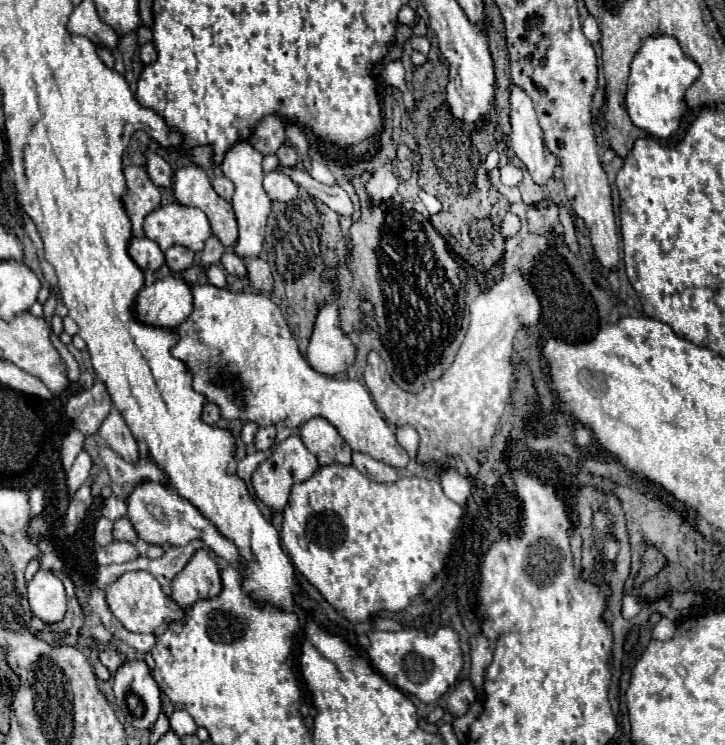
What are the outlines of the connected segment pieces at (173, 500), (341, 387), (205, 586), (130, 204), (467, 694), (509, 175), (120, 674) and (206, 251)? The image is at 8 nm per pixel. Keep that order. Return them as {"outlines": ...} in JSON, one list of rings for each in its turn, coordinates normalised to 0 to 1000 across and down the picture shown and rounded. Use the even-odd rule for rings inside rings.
{"outlines":[[[[199,646],[185,654],[185,659],[174,670],[174,678],[177,678],[177,689],[174,689],[177,697],[182,699],[190,721],[199,723],[201,729],[257,732],[265,723],[279,723],[298,745],[309,748],[317,758],[331,761],[331,756],[326,756],[326,732],[314,729],[314,723],[309,723],[298,713],[298,707],[287,702],[287,697],[281,697],[281,691],[276,691],[276,686],[265,675],[259,675],[259,670],[243,664],[243,659],[237,659],[234,654],[212,646]]],[[[268,383],[265,393],[268,417],[251,436],[243,439],[248,455],[237,466],[237,477],[259,490],[268,503],[268,522],[276,525],[287,538],[298,541],[309,562],[353,565],[359,573],[381,570],[386,565],[394,573],[414,573],[430,560],[447,560],[466,576],[486,605],[505,608],[543,630],[557,630],[566,621],[563,608],[546,592],[543,576],[532,568],[527,554],[521,554],[510,525],[494,511],[469,511],[433,498],[414,477],[411,460],[403,452],[386,412],[372,399],[361,393],[320,393],[295,383]]],[[[276,737],[262,750],[259,761],[254,761],[237,780],[237,804],[246,807],[246,812],[254,817],[265,815],[276,804],[301,801],[303,793],[306,777],[301,758],[281,737]]],[[[179,221],[171,227],[177,243],[177,259],[171,262],[171,275],[182,297],[185,318],[199,318],[196,299],[204,286],[221,275],[221,254],[210,246],[199,221]]],[[[640,911],[629,919],[629,925],[621,930],[618,936],[618,954],[632,962],[632,960],[640,960],[646,952],[648,952],[648,936],[657,936],[657,925],[654,919],[648,917],[648,911]]],[[[701,219],[690,227],[690,243],[692,243],[692,248],[701,248],[701,251],[714,248],[720,243],[720,235],[723,235],[723,230],[706,219]]],[[[179,885],[163,895],[163,901],[157,903],[157,933],[160,933],[160,946],[166,949],[166,957],[179,973],[185,973],[188,979],[212,976],[223,949],[223,936],[221,936],[221,922],[212,914],[201,887]],[[177,930],[185,930],[193,936],[199,946],[199,960],[188,962],[177,957],[177,949],[174,949]]],[[[290,318],[290,321],[284,323],[284,329],[281,329],[281,334],[279,334],[279,345],[276,345],[279,358],[303,353],[303,348],[306,348],[309,340],[312,340],[312,332],[306,329],[306,323],[298,321],[298,318]]]]}

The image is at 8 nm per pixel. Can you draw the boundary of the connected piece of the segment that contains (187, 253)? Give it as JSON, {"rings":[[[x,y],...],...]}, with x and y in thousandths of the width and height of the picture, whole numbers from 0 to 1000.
{"rings":[[[237,329],[229,337],[229,356],[240,364],[240,366],[251,366],[254,361],[259,361],[268,350],[268,337],[251,332],[251,329]]]}

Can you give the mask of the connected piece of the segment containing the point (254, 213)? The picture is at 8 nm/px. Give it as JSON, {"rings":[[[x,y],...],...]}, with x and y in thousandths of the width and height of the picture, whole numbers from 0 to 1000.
{"rings":[[[334,189],[312,205],[303,224],[306,224],[306,232],[326,248],[326,259],[320,264],[320,278],[323,278],[323,286],[328,294],[331,313],[328,313],[328,323],[320,334],[328,345],[356,345],[356,340],[361,337],[361,323],[364,323],[364,313],[367,313],[367,294],[370,294],[372,278],[375,278],[375,267],[370,267],[370,262],[361,251],[361,208],[342,189]]]}

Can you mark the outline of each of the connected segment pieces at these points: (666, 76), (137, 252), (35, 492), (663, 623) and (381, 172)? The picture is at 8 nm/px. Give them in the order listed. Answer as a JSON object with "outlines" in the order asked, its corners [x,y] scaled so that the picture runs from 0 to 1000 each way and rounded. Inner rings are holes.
{"outlines":[[[[899,47],[886,55],[886,63],[869,85],[863,119],[863,146],[872,165],[910,189],[924,189],[946,152],[946,119],[966,103],[966,87],[943,74],[938,58],[927,47]]],[[[201,318],[199,321],[182,321],[177,340],[188,350],[188,356],[199,364],[218,364],[226,356],[223,337],[221,337],[218,326],[212,326]]],[[[47,654],[41,659],[41,697],[52,694],[58,681],[61,681],[61,656],[58,654]]],[[[913,828],[910,836],[905,836],[902,844],[899,844],[899,855],[902,858],[910,858],[910,860],[927,858],[930,850],[932,850],[932,836],[924,834],[924,831],[919,831],[919,828]]],[[[527,221],[519,232],[513,232],[510,243],[505,246],[505,259],[513,275],[524,275],[527,270],[541,267],[541,262],[546,259],[546,251],[549,251],[549,240],[543,235],[541,221]]]]}

